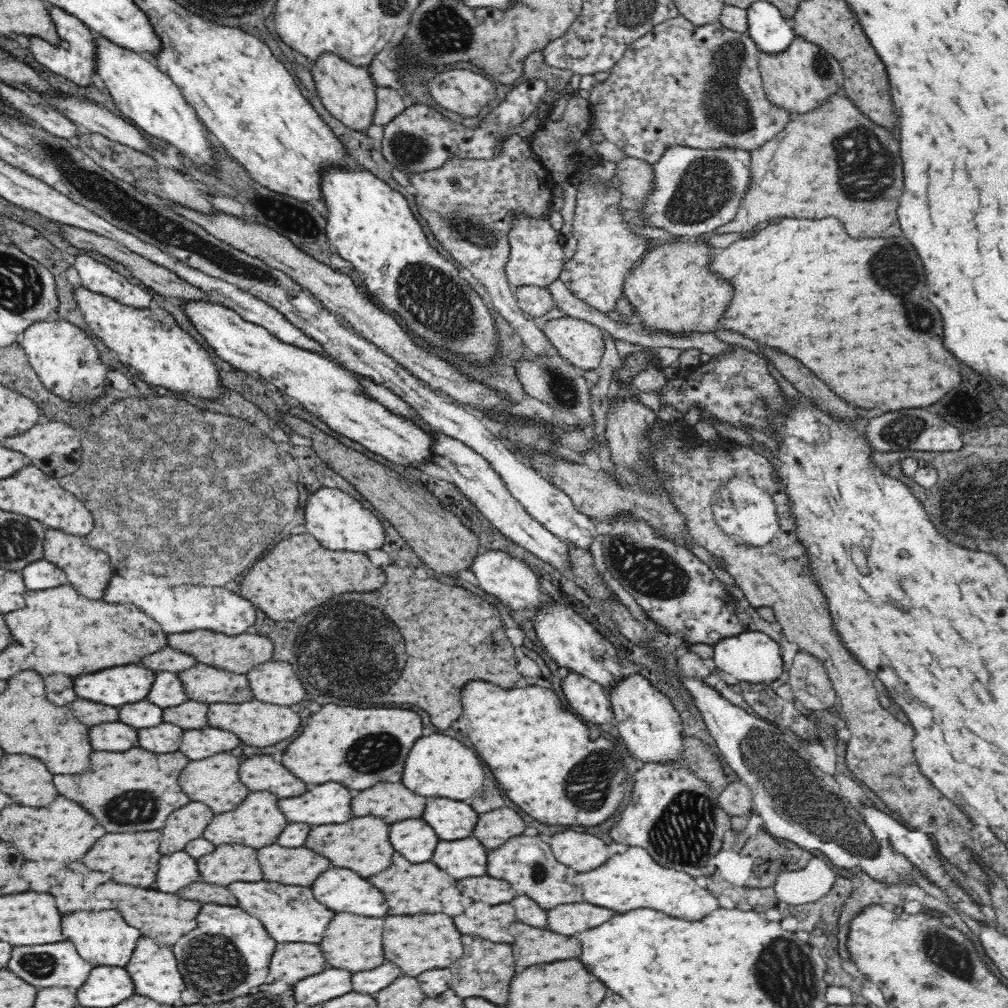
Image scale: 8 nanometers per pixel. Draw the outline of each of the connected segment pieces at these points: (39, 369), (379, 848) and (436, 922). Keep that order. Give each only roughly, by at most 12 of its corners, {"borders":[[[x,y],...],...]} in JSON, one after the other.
{"borders":[[[58,316],[23,330],[44,387],[68,401],[107,392],[89,333]],[[376,816],[314,828],[306,848],[368,878],[392,864]],[[446,914],[386,916],[386,958],[408,976],[462,956]]]}

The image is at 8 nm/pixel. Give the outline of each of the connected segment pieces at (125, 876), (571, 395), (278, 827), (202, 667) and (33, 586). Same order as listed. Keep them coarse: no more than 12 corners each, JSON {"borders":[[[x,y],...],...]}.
{"borders":[[[160,832],[102,836],[82,862],[120,884],[156,880]],[[558,354],[522,357],[525,392],[570,427],[593,427],[590,382]],[[272,792],[218,814],[204,838],[264,848],[288,820]],[[206,664],[180,672],[188,698],[240,704],[254,698],[244,674]],[[48,560],[22,570],[28,590],[68,584],[67,574]]]}

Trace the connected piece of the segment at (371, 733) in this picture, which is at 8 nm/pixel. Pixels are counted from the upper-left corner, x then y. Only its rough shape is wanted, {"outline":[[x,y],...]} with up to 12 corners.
{"outline":[[326,704],[284,752],[308,784],[400,782],[416,712]]}

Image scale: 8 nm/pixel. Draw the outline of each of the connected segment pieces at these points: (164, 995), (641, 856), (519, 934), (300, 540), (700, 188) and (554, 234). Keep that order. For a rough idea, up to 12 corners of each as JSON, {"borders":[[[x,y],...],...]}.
{"borders":[[[140,938],[128,972],[136,994],[181,1004],[186,985],[170,948]],[[628,848],[576,873],[584,900],[702,920],[717,896]],[[524,922],[514,934],[516,972],[580,956],[576,936]],[[305,531],[246,572],[240,594],[296,620],[385,572],[366,553],[328,550]],[[676,144],[639,208],[698,237],[734,220],[750,151]],[[514,216],[504,272],[514,286],[559,278],[564,241],[548,216]]]}

